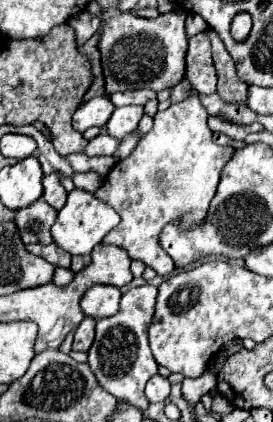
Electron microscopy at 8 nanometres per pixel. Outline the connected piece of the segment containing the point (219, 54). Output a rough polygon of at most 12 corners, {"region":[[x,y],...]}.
{"region":[[212,28],[212,58],[224,102],[248,100],[248,84],[238,80],[232,56]]}

